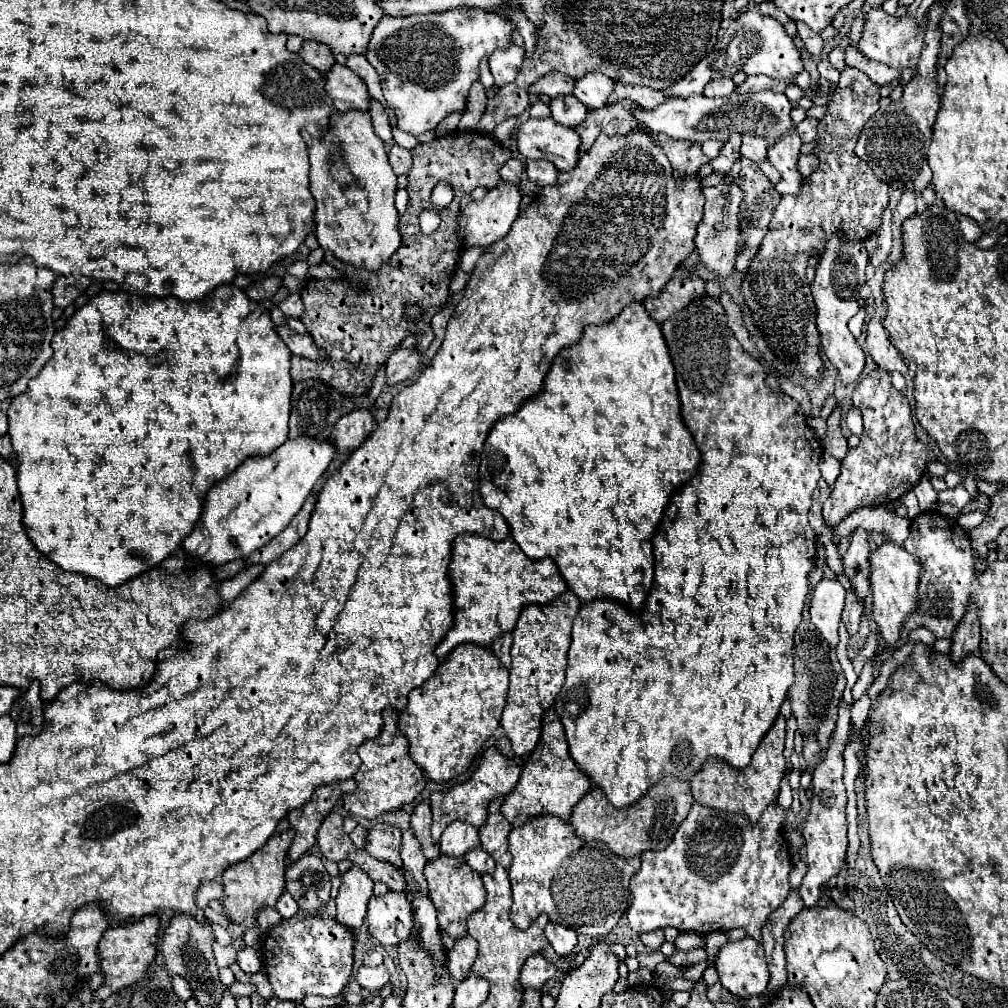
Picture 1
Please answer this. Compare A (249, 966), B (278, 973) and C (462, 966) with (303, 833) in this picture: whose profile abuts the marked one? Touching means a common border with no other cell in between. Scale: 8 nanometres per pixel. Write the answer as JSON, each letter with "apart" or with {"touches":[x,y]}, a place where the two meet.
{"A":"apart","B":"apart","C":"apart"}

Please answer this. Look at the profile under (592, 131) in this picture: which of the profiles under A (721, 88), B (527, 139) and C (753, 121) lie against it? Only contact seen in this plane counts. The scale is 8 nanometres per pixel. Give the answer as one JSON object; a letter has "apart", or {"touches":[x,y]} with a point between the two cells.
{"A":"apart","B":{"touches":[579,139]},"C":{"touches":[635,118]}}

